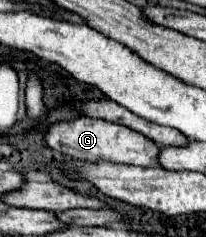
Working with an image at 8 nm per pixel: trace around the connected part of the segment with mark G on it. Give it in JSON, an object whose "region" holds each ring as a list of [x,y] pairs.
{"region":[[[77,117],[71,121],[59,121],[49,125],[45,133],[47,147],[63,153],[67,159],[75,161],[113,161],[113,163],[125,163],[125,165],[141,165],[141,167],[157,167],[157,151],[159,147],[143,137],[141,133],[135,133],[127,127],[89,119],[89,117]]]}

